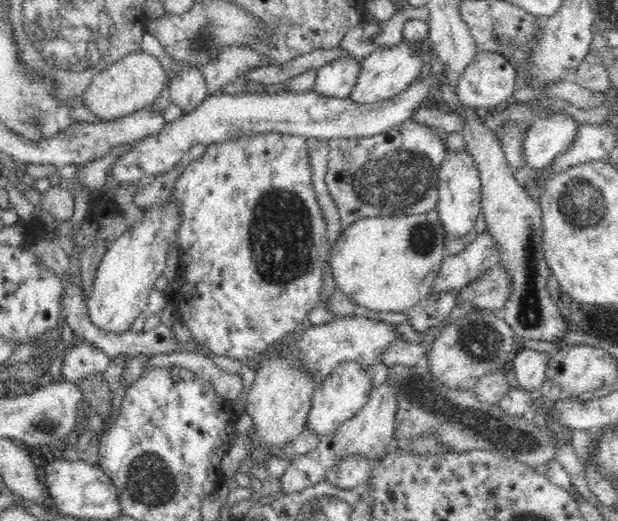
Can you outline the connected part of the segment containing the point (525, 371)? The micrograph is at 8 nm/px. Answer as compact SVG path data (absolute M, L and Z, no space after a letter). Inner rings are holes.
M518 347L509 363L509 367L514 368L518 386L531 394L539 392L546 379L550 358L551 353Z

